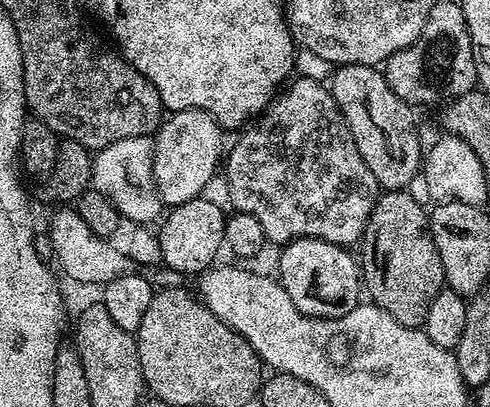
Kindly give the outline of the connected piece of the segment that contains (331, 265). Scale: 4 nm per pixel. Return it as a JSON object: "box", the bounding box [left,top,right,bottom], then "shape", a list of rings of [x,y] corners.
{"box":[278,238,361,318],"shape":[[[295,238],[280,250],[283,251],[279,254],[278,281],[302,314],[311,318],[340,318],[360,305],[361,266],[347,252],[336,252],[332,242],[320,238]]]}

